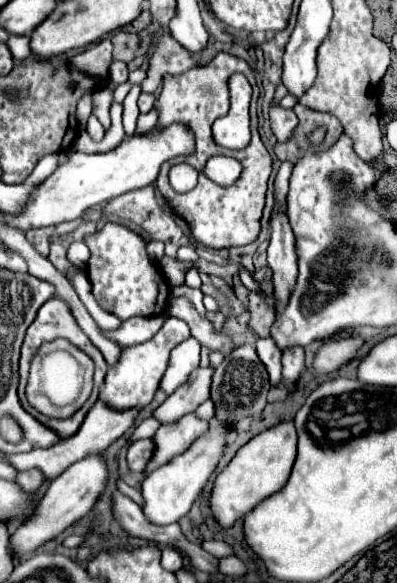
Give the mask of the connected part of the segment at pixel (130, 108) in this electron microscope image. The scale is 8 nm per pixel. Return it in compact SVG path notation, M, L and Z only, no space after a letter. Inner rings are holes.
M133 85L129 95L123 101L123 127L127 135L135 133L135 123L139 117L139 109L137 109L137 97L141 93L141 85Z

